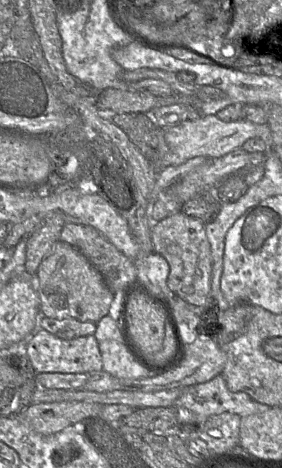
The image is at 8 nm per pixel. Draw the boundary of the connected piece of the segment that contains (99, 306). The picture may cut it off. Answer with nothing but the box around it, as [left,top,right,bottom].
[37,241,114,322]

